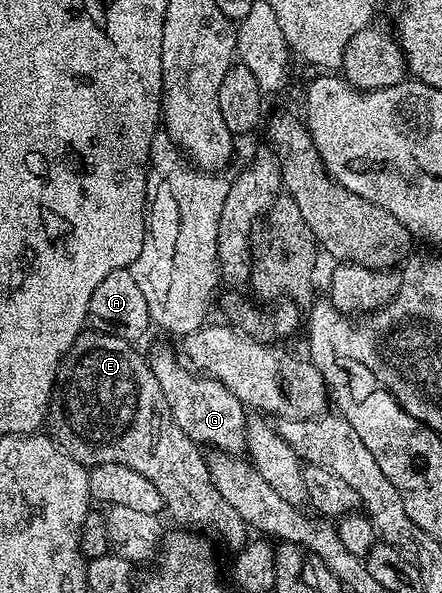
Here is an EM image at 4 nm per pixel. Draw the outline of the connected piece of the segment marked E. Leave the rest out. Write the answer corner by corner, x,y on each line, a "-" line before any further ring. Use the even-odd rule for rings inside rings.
82,331
76,336
70,351
60,361
52,401
48,405
46,421
49,426
52,424
52,440
57,441
79,465
91,467
102,463
122,463
122,467
138,471
138,475
150,479
150,483
158,487
164,509
180,524
177,526
213,525
217,535
224,537
232,551
243,549
250,537
250,527
242,515
238,515
238,511
234,511
234,507
222,499
222,491
214,487
214,479
210,479
201,446
190,440
178,423
174,423
170,403
166,403
166,395
162,395
162,387
154,371
148,366
145,354
140,354
136,348
133,342
118,339
118,335
109,333

